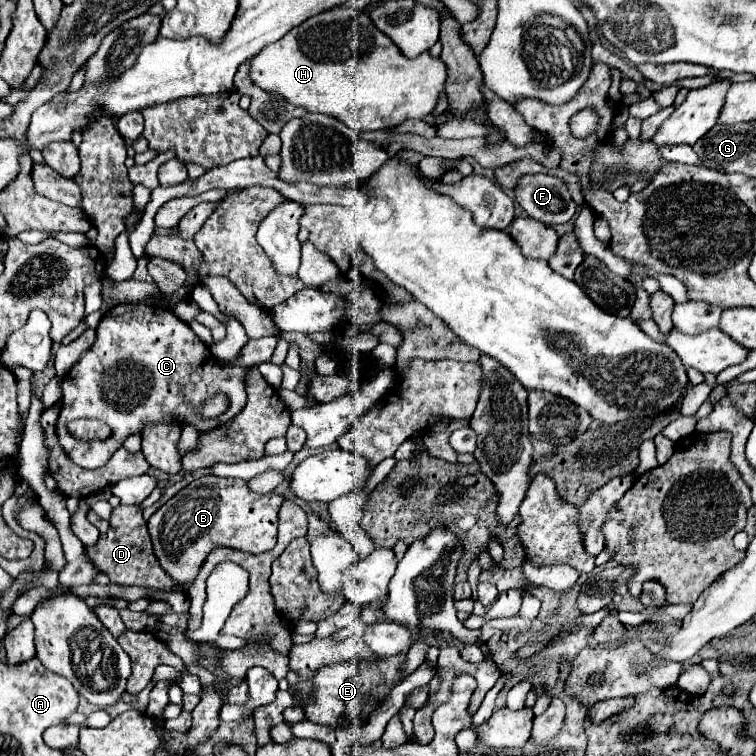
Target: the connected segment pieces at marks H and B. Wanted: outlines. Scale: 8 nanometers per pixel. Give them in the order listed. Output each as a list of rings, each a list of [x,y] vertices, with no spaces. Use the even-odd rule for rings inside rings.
[[[333,8],[321,12],[297,28],[291,28],[279,42],[265,46],[249,68],[249,80],[269,94],[277,94],[293,106],[301,106],[307,112],[319,112],[345,122],[355,132],[385,130],[397,126],[409,118],[423,120],[433,112],[439,92],[447,82],[447,68],[441,58],[433,58],[429,52],[417,58],[405,58],[397,46],[377,30],[365,12],[355,8]]]
[[[195,478],[149,518],[147,526],[153,542],[153,554],[171,580],[187,588],[193,582],[193,576],[201,570],[211,548],[239,548],[251,554],[271,550],[277,540],[277,512],[283,500],[285,498],[275,492],[265,496],[251,492],[247,482],[241,478]]]

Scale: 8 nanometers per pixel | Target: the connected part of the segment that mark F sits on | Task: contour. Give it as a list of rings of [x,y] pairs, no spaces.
[[[525,174],[513,192],[527,216],[547,226],[563,224],[577,212],[577,204],[571,198],[567,184],[557,176]]]

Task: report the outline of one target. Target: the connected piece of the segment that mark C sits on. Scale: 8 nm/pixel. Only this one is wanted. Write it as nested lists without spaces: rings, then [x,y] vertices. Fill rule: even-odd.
[[[117,304],[109,312],[105,312],[101,324],[97,326],[97,338],[93,346],[79,356],[79,360],[73,364],[73,368],[67,372],[67,376],[61,382],[63,396],[61,396],[61,414],[57,418],[57,438],[61,448],[69,452],[69,458],[81,466],[81,468],[101,468],[101,464],[107,464],[109,456],[123,444],[123,440],[129,434],[141,434],[147,424],[157,424],[157,422],[177,422],[179,426],[193,426],[197,428],[199,434],[209,432],[213,428],[219,428],[221,424],[233,420],[237,416],[245,402],[247,402],[247,392],[245,392],[245,376],[247,370],[253,370],[255,366],[225,366],[215,356],[209,352],[209,348],[193,334],[193,330],[179,320],[173,312],[159,310],[149,304]],[[209,392],[231,392],[231,406],[221,418],[203,420],[199,416],[199,410],[203,400],[209,396]],[[77,418],[97,418],[107,422],[113,428],[113,436],[107,438],[105,442],[77,442],[73,440],[65,424]]]

